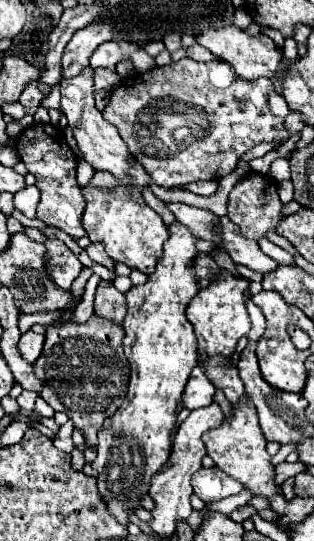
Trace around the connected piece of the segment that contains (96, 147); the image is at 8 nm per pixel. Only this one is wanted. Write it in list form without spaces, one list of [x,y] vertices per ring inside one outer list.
[[[88,67],[84,69],[78,77],[72,79],[62,79],[60,87],[62,87],[62,103],[60,109],[64,111],[72,131],[74,131],[74,139],[78,143],[78,149],[82,151],[82,159],[86,163],[90,163],[94,167],[94,171],[108,171],[112,173],[118,181],[122,181],[124,187],[132,187],[136,191],[142,191],[146,187],[150,187],[152,177],[146,173],[146,169],[142,169],[142,163],[136,161],[136,157],[130,155],[126,143],[122,141],[118,129],[110,123],[106,123],[106,119],[102,117],[102,113],[96,109],[94,105],[94,71]]]

